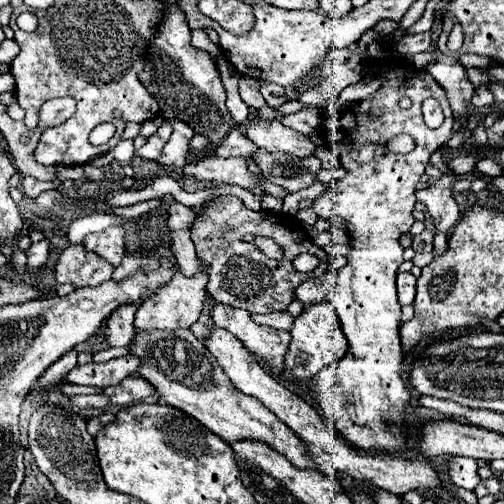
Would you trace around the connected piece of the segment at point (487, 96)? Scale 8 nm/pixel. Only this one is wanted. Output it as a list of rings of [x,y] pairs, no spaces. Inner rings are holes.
[[[478,86],[478,92],[474,92],[474,96],[472,96],[472,104],[476,108],[492,106],[494,104],[494,96],[492,96],[492,92],[486,86]]]

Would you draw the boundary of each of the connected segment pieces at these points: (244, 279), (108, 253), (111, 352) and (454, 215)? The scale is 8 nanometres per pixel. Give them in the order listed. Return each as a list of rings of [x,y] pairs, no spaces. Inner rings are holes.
[[[220,196],[209,203],[205,216],[200,216],[192,228],[192,242],[196,246],[198,260],[208,268],[206,290],[210,296],[226,306],[248,310],[250,314],[270,314],[276,310],[286,310],[294,300],[294,290],[306,278],[316,278],[328,268],[328,256],[324,248],[318,248],[308,238],[306,230],[296,218],[274,212],[252,212],[236,196]],[[248,236],[268,236],[284,248],[282,260],[270,260],[256,250]],[[302,254],[314,254],[320,264],[304,274],[292,266],[292,260]]]
[[[108,228],[98,234],[88,234],[84,238],[84,246],[118,266],[124,258],[124,228]]]
[[[130,346],[118,348],[118,347],[111,347],[106,350],[102,350],[93,355],[93,362],[95,363],[103,363],[107,362],[113,358],[118,358],[121,356],[126,356],[129,354]]]
[[[446,166],[446,172],[434,186],[426,190],[418,190],[416,198],[426,206],[426,212],[434,218],[436,234],[434,234],[434,254],[446,252],[446,232],[460,220],[460,210],[456,200],[452,198],[452,184],[456,182],[456,172]]]

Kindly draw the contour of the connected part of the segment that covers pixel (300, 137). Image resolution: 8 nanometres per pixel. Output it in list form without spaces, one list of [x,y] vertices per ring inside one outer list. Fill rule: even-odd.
[[[260,120],[256,124],[246,126],[246,138],[252,140],[258,148],[268,152],[286,152],[298,158],[312,156],[316,146],[310,142],[308,136],[284,128],[278,120]]]

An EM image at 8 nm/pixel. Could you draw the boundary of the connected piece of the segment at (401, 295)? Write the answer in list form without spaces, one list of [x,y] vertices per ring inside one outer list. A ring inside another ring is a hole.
[[[400,272],[396,276],[396,288],[398,288],[398,300],[402,306],[412,304],[416,296],[416,278],[410,272]]]

